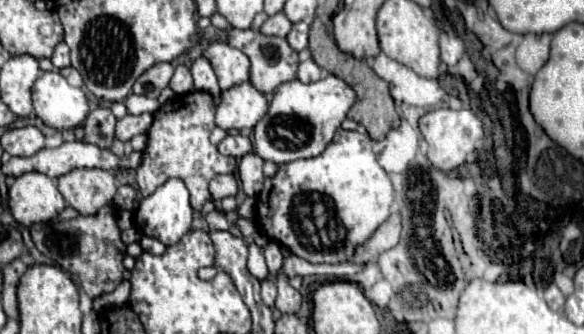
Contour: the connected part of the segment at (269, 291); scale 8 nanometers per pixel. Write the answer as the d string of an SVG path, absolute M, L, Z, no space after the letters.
M264 279L262 281L262 301L264 301L264 305L272 307L274 299L276 299L276 281Z

